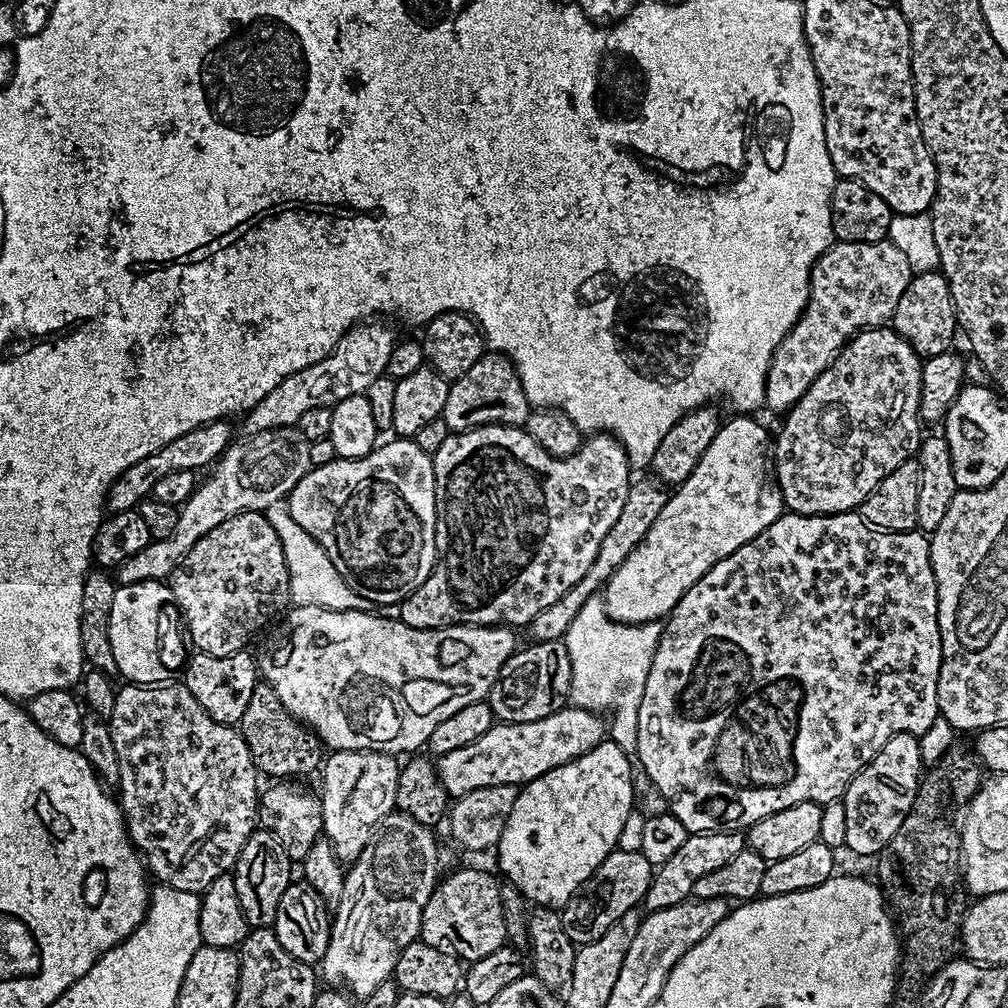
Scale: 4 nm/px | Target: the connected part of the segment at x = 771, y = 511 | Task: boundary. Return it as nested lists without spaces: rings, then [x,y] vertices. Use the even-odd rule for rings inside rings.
[[[736,414],[733,420],[725,419],[719,430],[714,434],[714,442],[706,446],[706,454],[698,458],[698,466],[669,495],[668,501],[662,506],[662,514],[658,514],[658,522],[650,526],[646,538],[630,550],[630,554],[618,566],[608,583],[602,588],[602,608],[609,621],[620,624],[648,624],[651,620],[667,617],[674,605],[709,572],[722,558],[734,554],[746,542],[756,537],[757,532],[766,530],[785,511],[784,499],[780,496],[780,486],[776,483],[771,471],[760,476],[760,493],[756,496],[756,488],[748,484],[748,476],[744,473],[744,463],[752,456],[752,451],[759,446],[760,440],[756,431],[760,424],[748,414]],[[744,503],[760,503],[760,521],[756,524],[756,516],[752,512],[744,512]]]

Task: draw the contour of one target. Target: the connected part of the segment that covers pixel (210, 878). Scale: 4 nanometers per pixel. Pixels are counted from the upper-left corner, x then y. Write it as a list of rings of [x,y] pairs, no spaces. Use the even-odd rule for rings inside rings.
[[[135,682],[125,683],[116,694],[114,710],[111,716],[107,717],[110,738],[114,738],[114,751],[118,754],[118,774],[120,783],[118,785],[118,804],[122,809],[123,823],[128,823],[128,836],[131,847],[135,848],[142,857],[147,871],[152,872],[157,877],[159,883],[168,884],[174,890],[186,890],[187,892],[203,893],[205,888],[214,882],[214,878],[231,873],[236,867],[236,859],[242,854],[246,842],[252,836],[254,829],[258,824],[258,787],[256,788],[256,779],[258,773],[254,762],[250,758],[250,750],[246,742],[240,737],[239,731],[235,727],[214,722],[202,706],[198,706],[198,698],[186,690],[183,683],[164,682],[159,686],[149,686]]]

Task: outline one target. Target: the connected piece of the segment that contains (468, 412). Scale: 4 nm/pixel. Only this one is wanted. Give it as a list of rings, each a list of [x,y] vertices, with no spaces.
[[[489,351],[481,356],[478,362],[474,362],[474,366],[466,370],[466,374],[449,383],[442,418],[449,433],[455,434],[487,424],[524,426],[528,423],[529,415],[530,405],[522,390],[522,382],[518,378],[516,367],[506,356]]]

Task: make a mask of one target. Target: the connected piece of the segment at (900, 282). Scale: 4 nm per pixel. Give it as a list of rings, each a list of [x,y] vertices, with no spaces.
[[[889,239],[869,244],[833,243],[812,267],[806,306],[772,356],[764,386],[765,405],[780,413],[791,408],[852,337],[866,328],[887,325],[913,275],[910,262]]]

